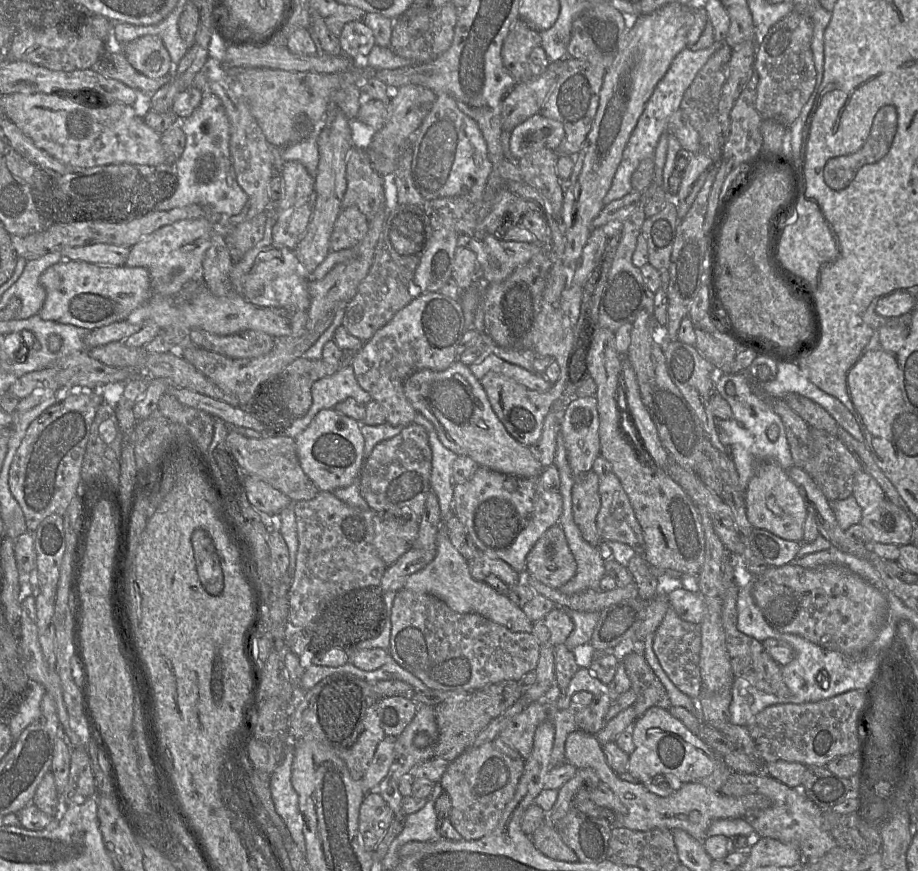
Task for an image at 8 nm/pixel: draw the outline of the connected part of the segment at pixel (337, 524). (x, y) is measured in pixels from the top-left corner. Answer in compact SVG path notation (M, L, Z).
M319 492L311 500L293 503L298 536L296 567L292 584L288 591L288 620L291 629L313 626L320 612L342 593L365 586L380 585L387 565L379 557L374 544L374 525L372 510L362 510L349 506L334 496L332 492Z

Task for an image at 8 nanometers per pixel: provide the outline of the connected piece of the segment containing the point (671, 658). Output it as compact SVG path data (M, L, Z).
M669 607L665 616L654 632L654 653L673 684L691 698L698 698L702 693L700 675L701 631L699 624L682 620L673 608Z

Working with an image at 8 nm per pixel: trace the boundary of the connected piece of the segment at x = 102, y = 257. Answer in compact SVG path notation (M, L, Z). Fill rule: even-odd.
M96 244L81 247L65 247L56 251L63 256L64 261L124 266L128 259L130 248L109 244Z

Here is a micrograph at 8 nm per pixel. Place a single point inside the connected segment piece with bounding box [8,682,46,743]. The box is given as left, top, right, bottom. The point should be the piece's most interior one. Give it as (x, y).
(29, 710)

